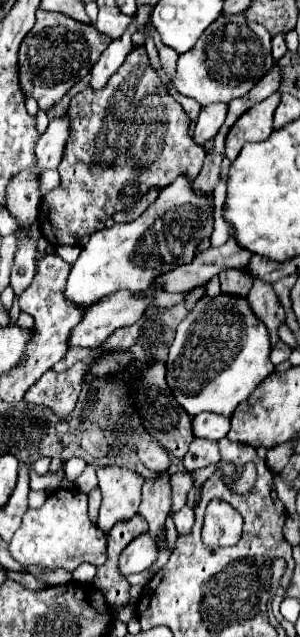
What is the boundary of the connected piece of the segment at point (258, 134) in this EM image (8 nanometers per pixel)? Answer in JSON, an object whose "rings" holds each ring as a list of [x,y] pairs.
{"rings":[[[274,93],[272,97],[256,105],[256,109],[244,113],[244,117],[236,121],[236,125],[232,125],[226,141],[226,157],[230,161],[238,157],[244,143],[268,139],[268,135],[272,133],[272,117],[278,103],[280,103],[280,93]]]}

